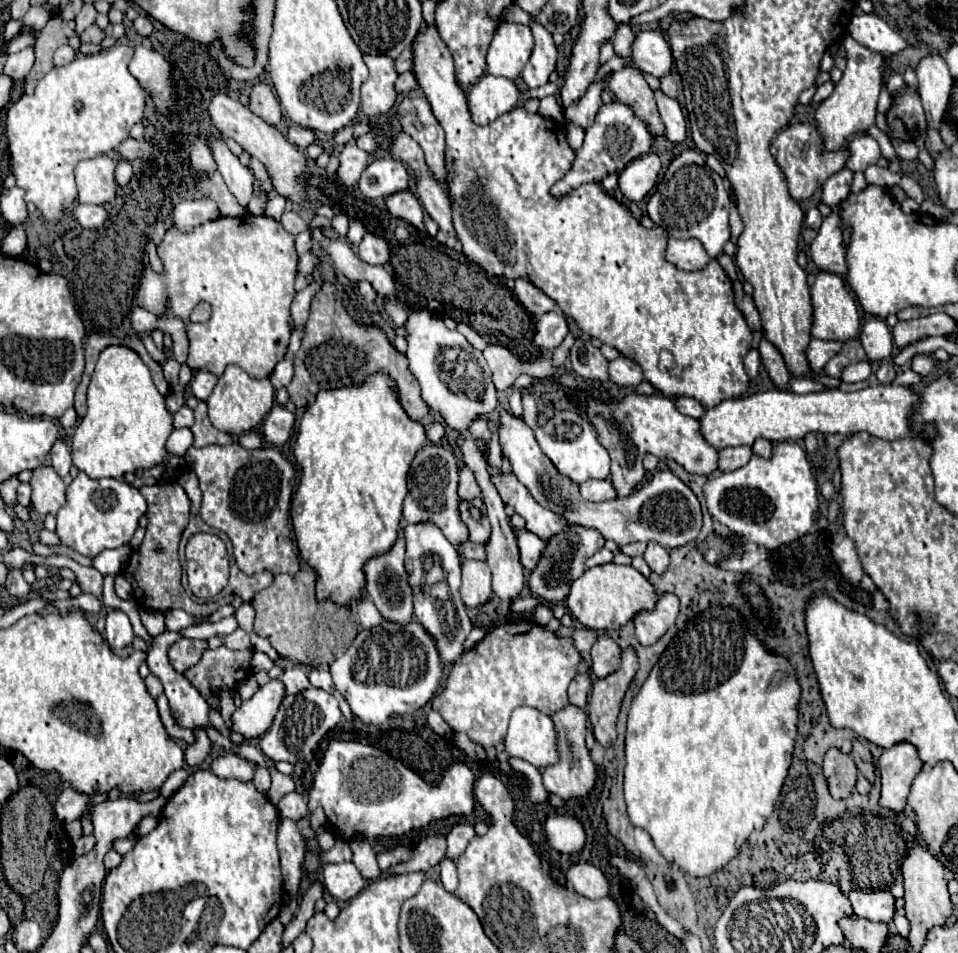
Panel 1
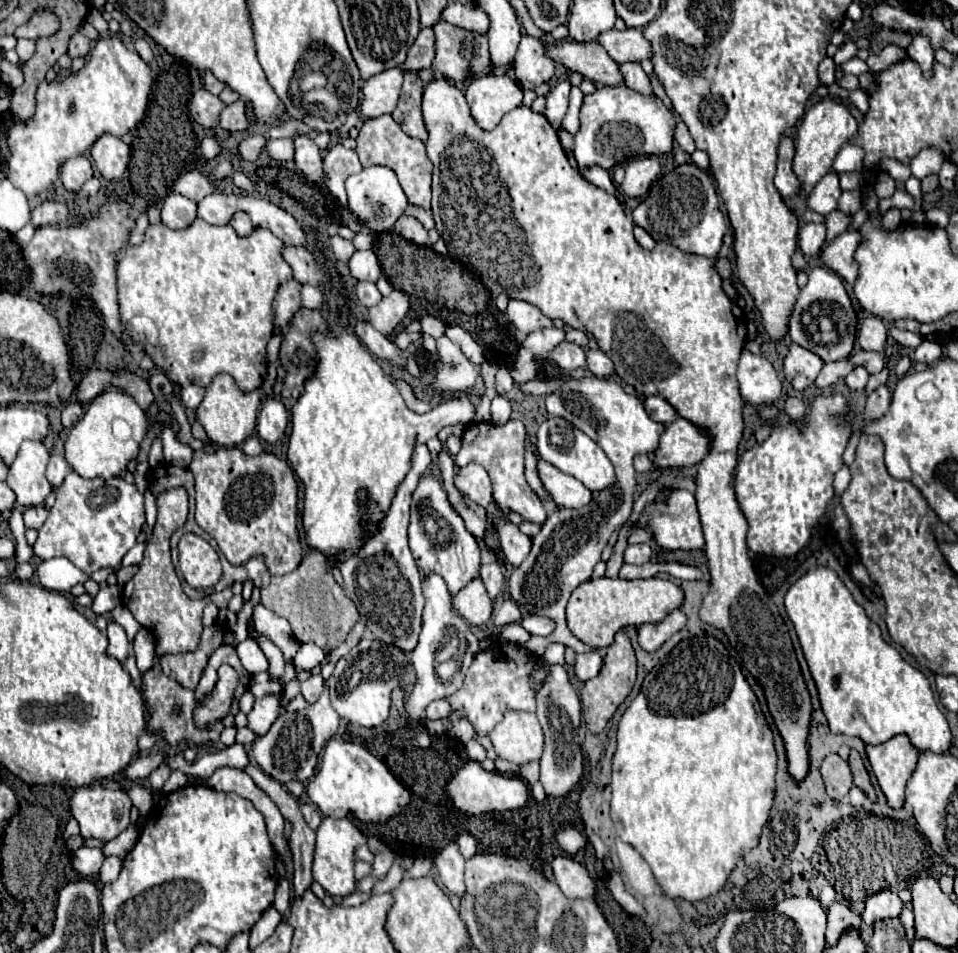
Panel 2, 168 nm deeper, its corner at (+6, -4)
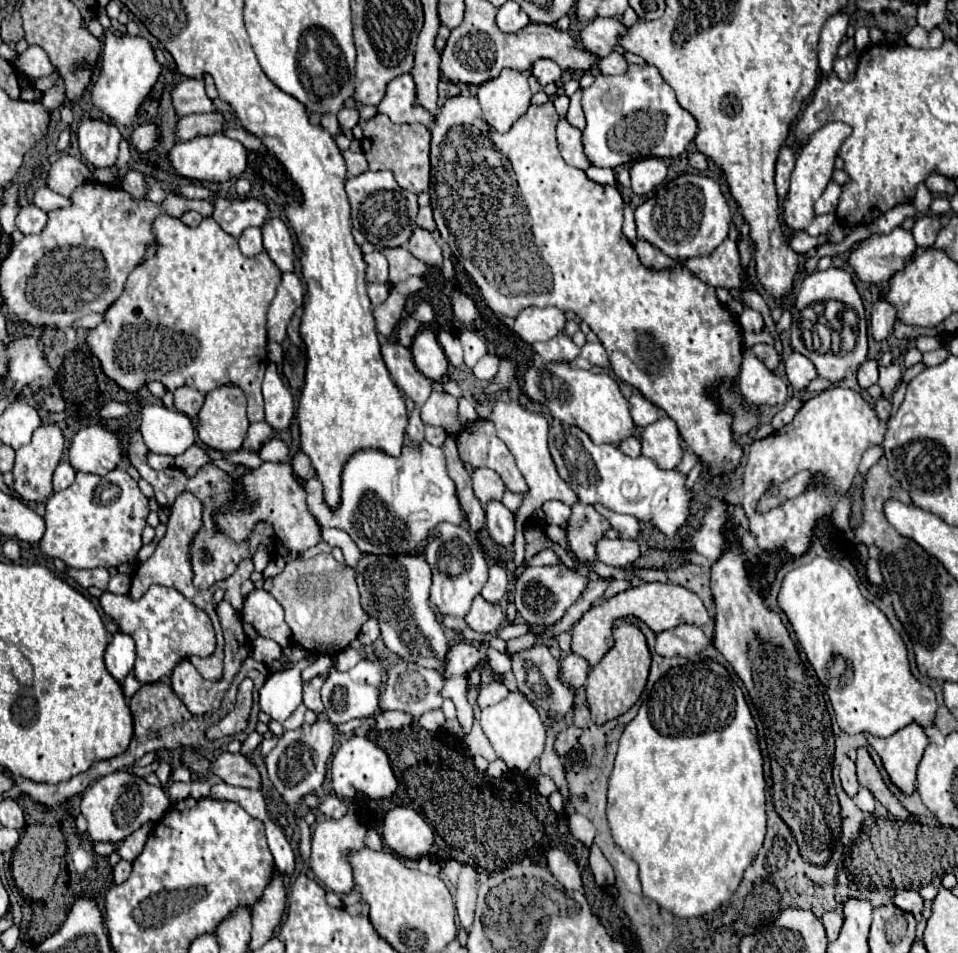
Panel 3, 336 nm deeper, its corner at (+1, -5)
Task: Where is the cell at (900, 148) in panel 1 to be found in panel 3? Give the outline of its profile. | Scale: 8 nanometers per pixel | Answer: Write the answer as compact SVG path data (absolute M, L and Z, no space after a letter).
M923 215L915 219L915 227L913 227L913 237L917 241L919 247L931 247L937 239L941 225L939 219L935 215Z

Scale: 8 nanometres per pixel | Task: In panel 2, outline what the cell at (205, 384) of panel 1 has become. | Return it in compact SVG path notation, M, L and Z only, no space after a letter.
M190 384L190 386L186 386L186 388L182 388L182 392L180 392L180 400L182 400L182 404L186 406L186 408L198 408L200 406L200 402L204 400L204 388L202 386L196 386L196 384Z

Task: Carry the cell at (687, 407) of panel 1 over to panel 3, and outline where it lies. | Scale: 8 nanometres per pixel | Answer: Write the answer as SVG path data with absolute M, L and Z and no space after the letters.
M633 393L629 397L629 411L637 427L647 427L659 419L659 409L641 393Z

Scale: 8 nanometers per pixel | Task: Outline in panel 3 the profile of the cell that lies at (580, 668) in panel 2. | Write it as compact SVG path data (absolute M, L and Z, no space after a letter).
M571 653L559 661L559 677L563 683L571 685L573 689L583 687L583 683L587 681L587 671L589 671L589 663L579 655Z

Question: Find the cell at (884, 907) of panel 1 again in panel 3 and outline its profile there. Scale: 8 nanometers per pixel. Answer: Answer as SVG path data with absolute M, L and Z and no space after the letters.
M909 889L909 891L901 891L899 895L895 895L893 903L895 903L899 909L909 911L909 913L913 913L913 915L917 915L917 913L923 911L923 897L921 897L917 891L911 891L911 889Z

